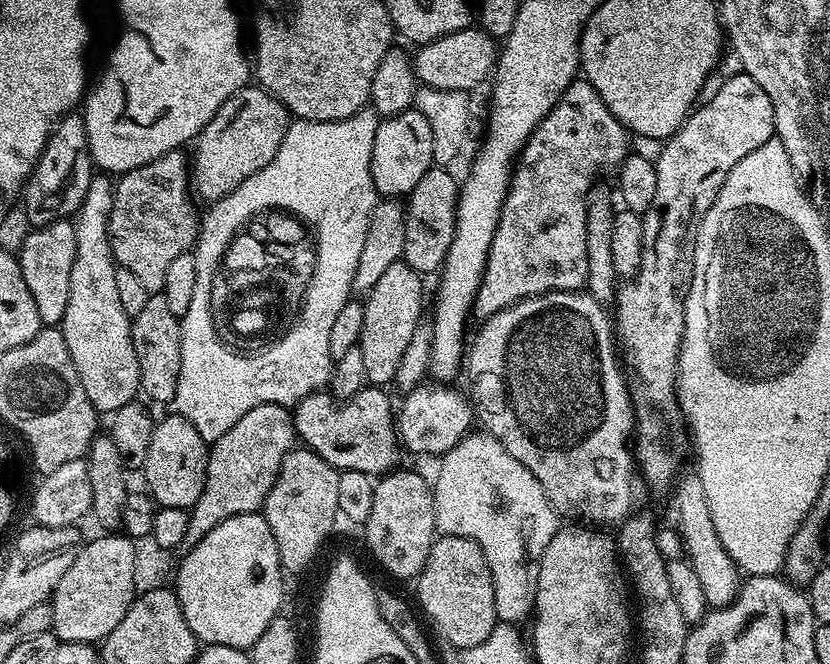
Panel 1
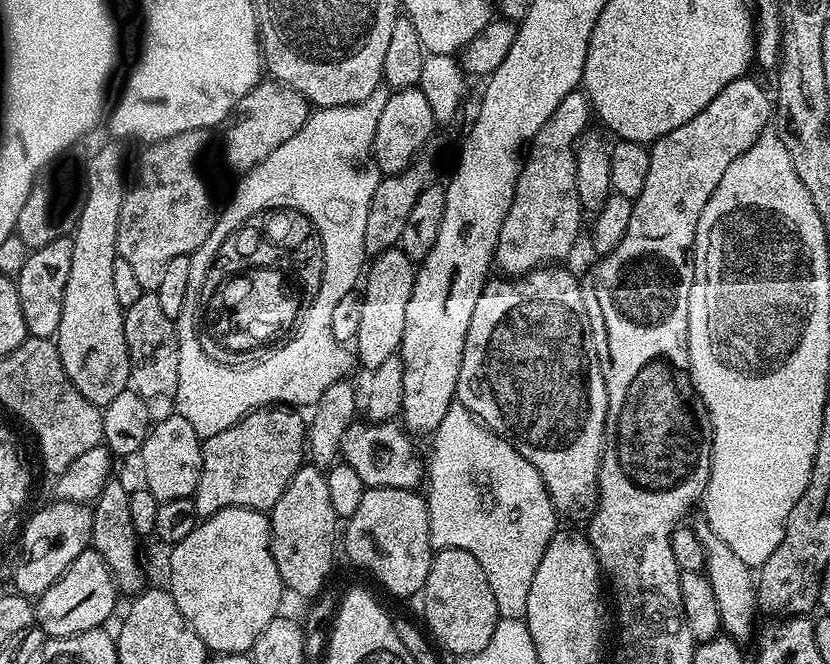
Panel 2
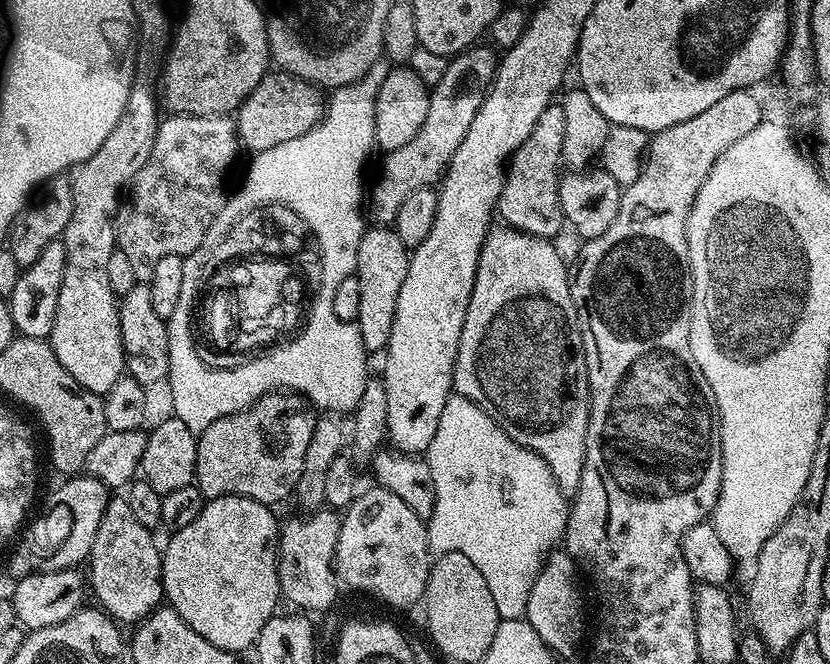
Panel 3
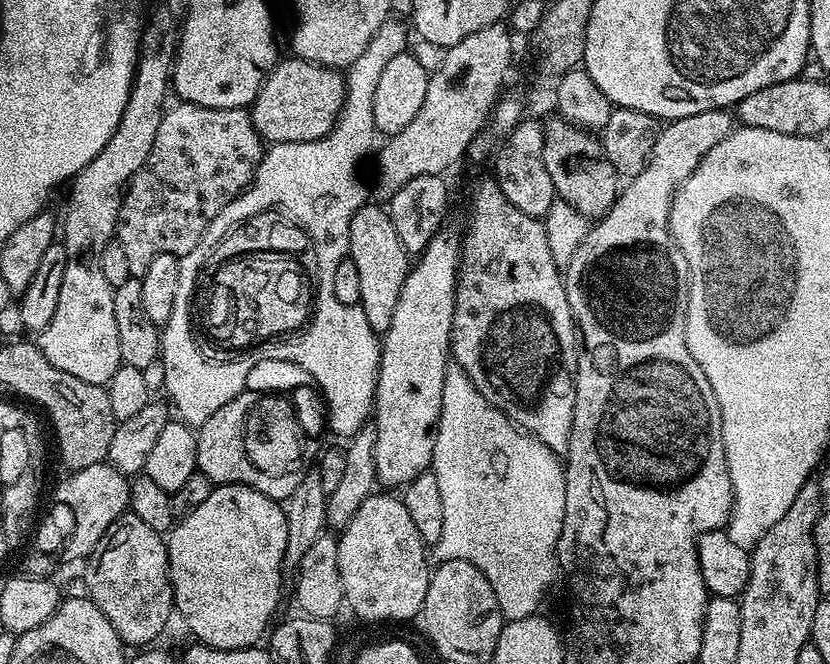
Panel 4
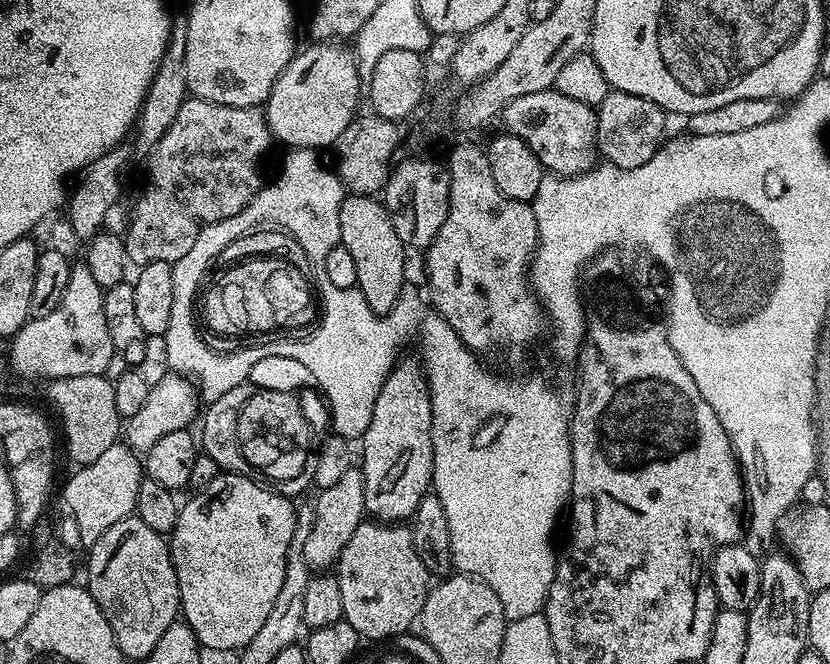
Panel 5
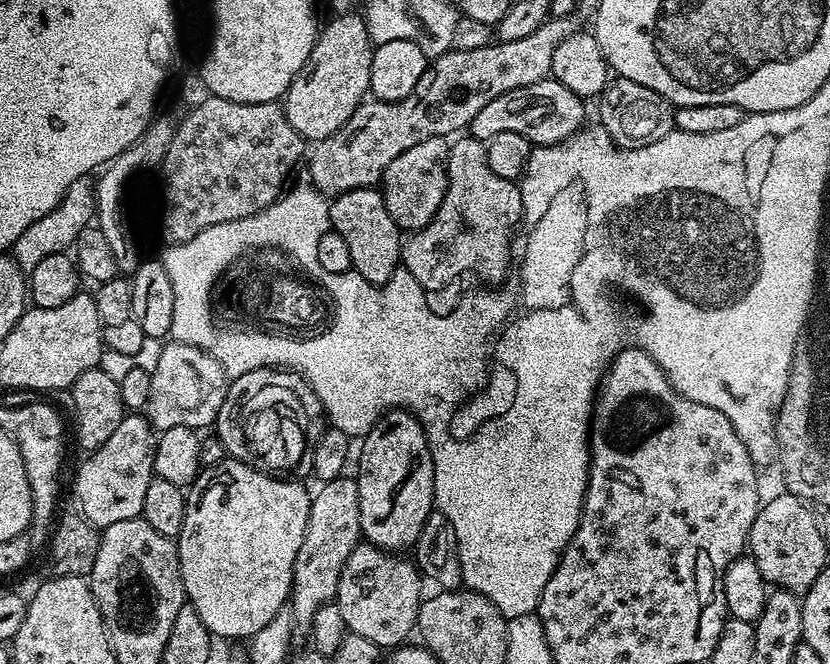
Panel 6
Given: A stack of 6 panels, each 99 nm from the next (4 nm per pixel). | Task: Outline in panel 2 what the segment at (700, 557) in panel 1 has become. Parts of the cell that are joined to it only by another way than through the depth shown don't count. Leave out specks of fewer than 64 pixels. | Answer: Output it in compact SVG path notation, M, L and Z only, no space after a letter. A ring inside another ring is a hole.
M703 518L697 520L693 521L692 527L704 548L704 573L708 577L717 599L721 631L737 643L745 643L744 640L748 639L751 634L753 637L752 624L756 612L758 613L758 586L753 569L746 562L743 562L742 558L739 558L730 546L726 546L726 542L722 542L714 534L707 520Z

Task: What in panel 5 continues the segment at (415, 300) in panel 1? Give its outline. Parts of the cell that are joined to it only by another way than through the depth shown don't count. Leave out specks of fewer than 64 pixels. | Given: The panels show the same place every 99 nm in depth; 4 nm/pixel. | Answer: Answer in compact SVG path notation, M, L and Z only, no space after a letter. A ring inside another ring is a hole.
M345 195L334 220L340 223L339 243L350 250L354 267L358 273L356 287L366 298L366 306L374 310L376 316L387 316L394 310L401 292L406 287L404 281L404 243L394 230L392 216L376 196Z

